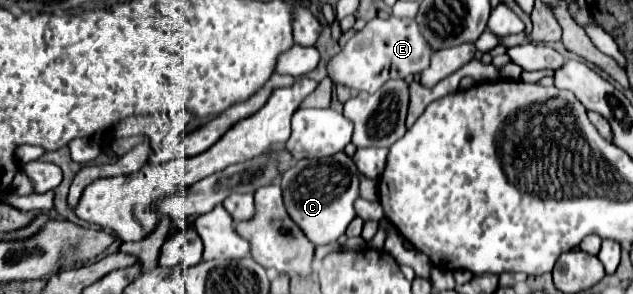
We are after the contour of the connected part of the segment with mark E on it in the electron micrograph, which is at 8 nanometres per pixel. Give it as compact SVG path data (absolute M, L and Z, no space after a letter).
M395 16L373 18L327 62L327 76L333 84L373 94L391 78L409 78L419 74L427 68L429 58L431 50L427 48L415 20L399 20Z

